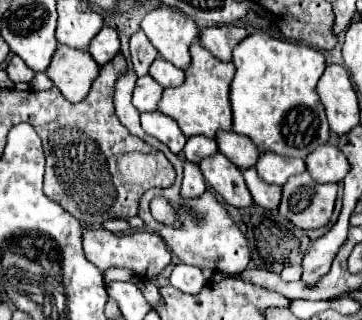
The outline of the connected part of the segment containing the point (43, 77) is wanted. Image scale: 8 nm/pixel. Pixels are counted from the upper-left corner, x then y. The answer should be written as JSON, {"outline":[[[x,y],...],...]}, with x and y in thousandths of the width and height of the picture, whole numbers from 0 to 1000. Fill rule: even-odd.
{"outline":[[[102,228],[83,256],[83,275],[97,284],[135,281],[146,269],[146,256],[130,241],[127,228]]]}

